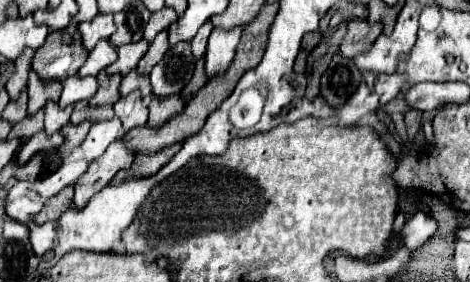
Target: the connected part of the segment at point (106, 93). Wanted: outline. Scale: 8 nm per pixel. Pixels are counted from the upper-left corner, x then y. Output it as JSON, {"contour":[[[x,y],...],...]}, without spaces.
{"contour":[[[104,71],[98,73],[98,91],[96,91],[96,95],[88,101],[88,105],[92,105],[92,107],[114,105],[114,101],[120,99],[120,95],[118,95],[120,79],[122,79],[120,75],[106,75]]]}

